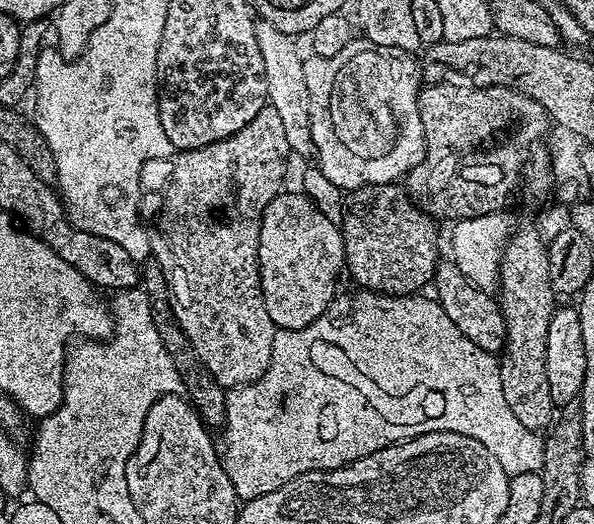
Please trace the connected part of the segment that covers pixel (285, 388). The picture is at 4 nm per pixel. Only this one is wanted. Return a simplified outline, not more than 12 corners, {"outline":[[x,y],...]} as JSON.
{"outline":[[353,290],[226,391],[238,501],[428,432],[542,437],[425,294]]}

